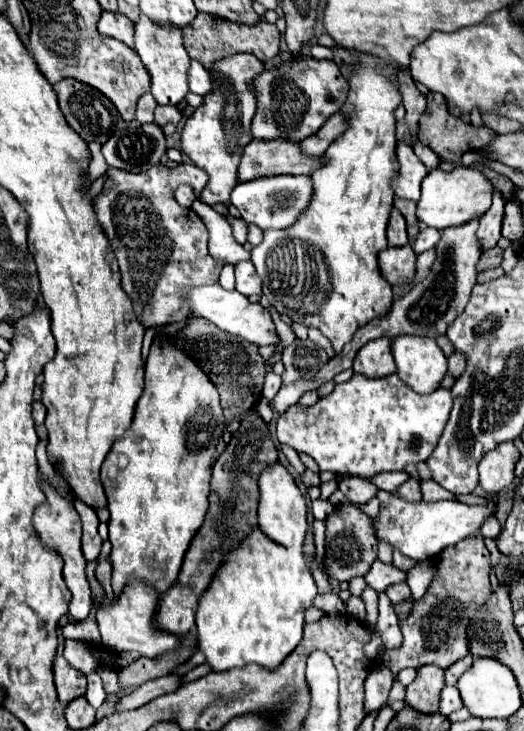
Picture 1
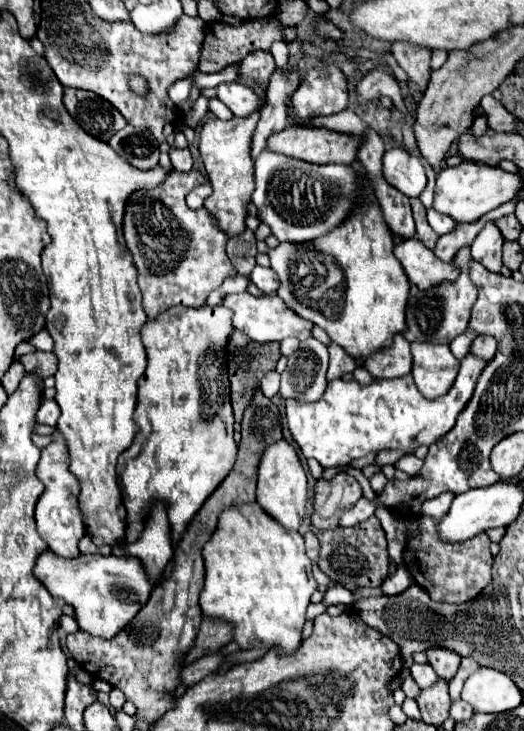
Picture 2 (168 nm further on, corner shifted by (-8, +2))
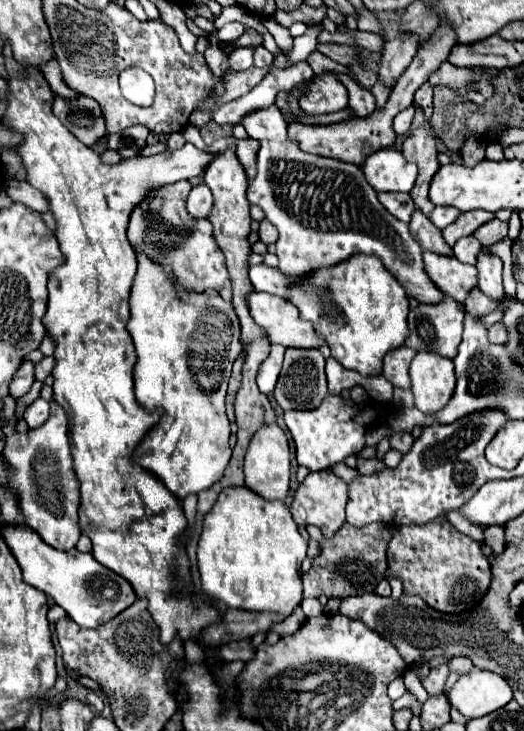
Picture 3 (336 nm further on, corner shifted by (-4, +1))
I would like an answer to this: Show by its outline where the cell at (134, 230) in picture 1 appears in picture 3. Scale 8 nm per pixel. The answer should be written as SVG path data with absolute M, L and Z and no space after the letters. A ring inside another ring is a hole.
M176 181L162 187L158 199L142 201L130 215L128 239L136 251L144 251L156 263L168 263L178 283L182 283L186 289L216 289L226 301L230 301L232 281L224 263L224 253L212 237L212 225L208 219L192 219L186 211L190 189L190 181Z

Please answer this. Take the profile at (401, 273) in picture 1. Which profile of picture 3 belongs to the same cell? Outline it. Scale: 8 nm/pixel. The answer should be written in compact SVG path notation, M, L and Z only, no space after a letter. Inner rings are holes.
M424 251L424 265L430 279L448 297L464 303L468 293L478 287L478 271L472 265L464 265L454 257L440 257L432 251Z

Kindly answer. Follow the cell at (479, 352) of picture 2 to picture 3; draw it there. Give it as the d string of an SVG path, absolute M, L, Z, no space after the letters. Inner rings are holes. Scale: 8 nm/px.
M502 321L494 323L490 329L488 329L488 335L490 335L490 341L492 343L506 343L508 341L508 331L506 331L506 325Z

